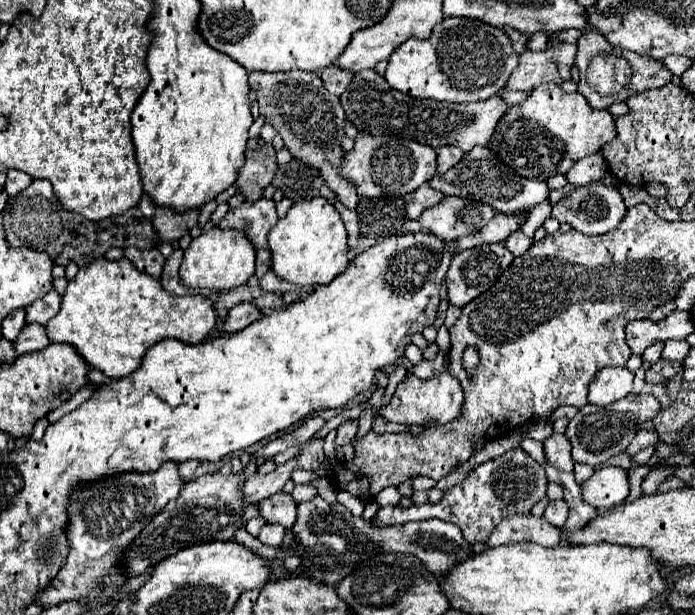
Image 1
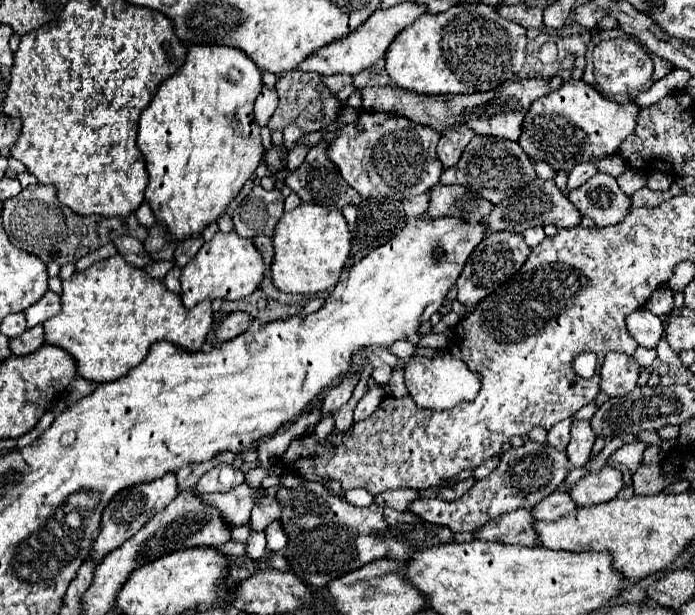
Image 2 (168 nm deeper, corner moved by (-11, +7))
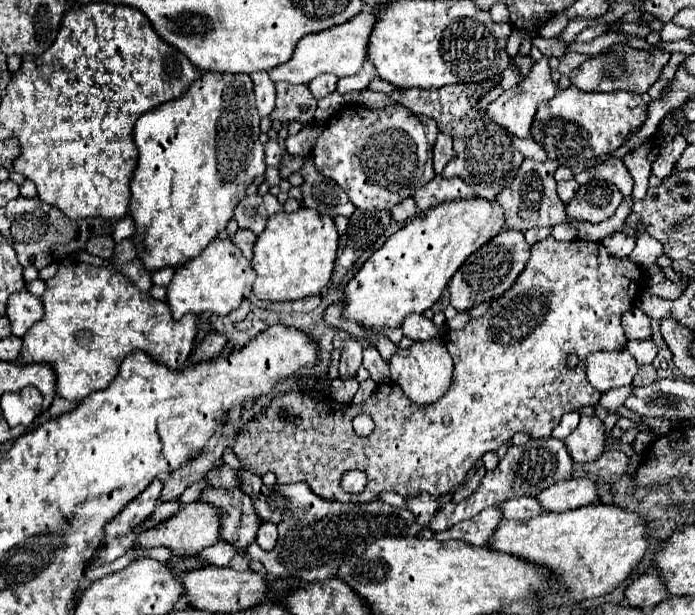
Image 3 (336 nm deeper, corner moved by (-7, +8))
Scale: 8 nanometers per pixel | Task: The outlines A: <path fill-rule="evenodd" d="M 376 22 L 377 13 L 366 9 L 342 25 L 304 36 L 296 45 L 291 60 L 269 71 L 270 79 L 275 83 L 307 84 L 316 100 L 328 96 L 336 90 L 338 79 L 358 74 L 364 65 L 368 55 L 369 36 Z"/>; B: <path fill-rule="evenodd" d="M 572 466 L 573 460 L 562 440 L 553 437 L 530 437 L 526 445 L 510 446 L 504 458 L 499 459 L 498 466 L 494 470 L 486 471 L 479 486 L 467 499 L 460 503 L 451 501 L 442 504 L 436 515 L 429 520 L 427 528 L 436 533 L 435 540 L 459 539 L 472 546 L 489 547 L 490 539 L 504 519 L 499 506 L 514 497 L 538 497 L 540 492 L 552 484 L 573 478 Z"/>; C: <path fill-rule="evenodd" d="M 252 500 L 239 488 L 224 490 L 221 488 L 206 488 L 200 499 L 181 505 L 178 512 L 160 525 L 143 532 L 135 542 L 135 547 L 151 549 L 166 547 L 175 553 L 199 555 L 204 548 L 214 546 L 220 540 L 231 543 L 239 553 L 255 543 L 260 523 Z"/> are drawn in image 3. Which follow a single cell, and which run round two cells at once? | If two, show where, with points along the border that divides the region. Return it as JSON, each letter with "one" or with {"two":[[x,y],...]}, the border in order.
{"A":{"two":[[339,78],[335,74],[324,72],[314,77],[307,84]]},"B":{"two":[[498,507],[485,507],[470,518],[464,519],[448,529],[436,533]]},"C":{"two":[[198,500],[210,502],[217,509],[220,521],[219,537],[221,539]]}}

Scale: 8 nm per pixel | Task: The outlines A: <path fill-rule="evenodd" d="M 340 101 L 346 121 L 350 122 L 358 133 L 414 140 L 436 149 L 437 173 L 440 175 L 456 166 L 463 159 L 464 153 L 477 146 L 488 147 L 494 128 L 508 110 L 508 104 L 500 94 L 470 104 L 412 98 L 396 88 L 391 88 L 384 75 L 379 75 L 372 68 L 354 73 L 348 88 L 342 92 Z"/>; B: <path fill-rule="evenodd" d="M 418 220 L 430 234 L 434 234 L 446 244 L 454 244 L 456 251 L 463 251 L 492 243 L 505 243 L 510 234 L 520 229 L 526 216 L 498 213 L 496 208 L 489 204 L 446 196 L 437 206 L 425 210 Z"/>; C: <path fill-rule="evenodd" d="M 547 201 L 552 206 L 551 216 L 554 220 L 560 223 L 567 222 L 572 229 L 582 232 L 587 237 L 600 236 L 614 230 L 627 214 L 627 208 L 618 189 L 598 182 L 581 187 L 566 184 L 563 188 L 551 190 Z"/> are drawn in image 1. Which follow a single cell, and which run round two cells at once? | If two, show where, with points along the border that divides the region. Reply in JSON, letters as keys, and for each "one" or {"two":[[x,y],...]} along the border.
{"A":{"two":[[436,149],[440,146],[451,144],[456,145],[464,152]]},"B":{"two":[[497,212],[493,219],[490,219],[473,232],[462,235],[454,243]]},"C":{"two":[[578,189],[574,189],[566,194],[552,206]]}}

